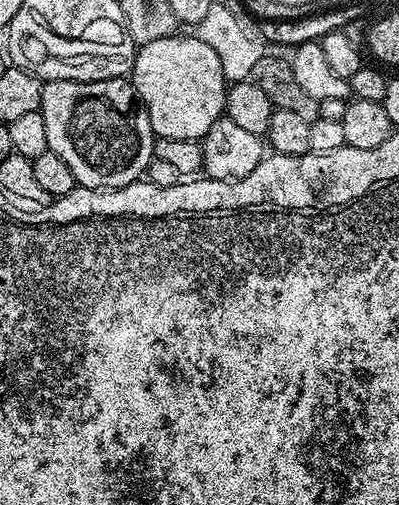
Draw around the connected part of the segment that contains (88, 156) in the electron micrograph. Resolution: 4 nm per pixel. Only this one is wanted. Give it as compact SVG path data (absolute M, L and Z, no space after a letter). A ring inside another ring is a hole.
M112 77L102 81L47 81L41 90L41 107L43 124L47 127L47 143L49 152L59 155L67 167L71 167L71 175L75 175L78 186L83 189L118 189L124 185L130 185L132 181L142 180L143 174L148 170L149 162L154 160L153 142L155 134L151 127L151 119L147 115L144 105L137 97L137 90L133 87L132 80L125 77Z

